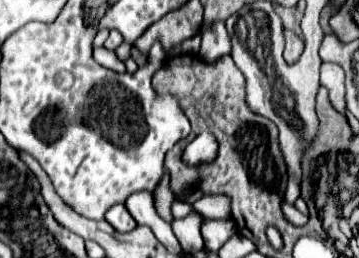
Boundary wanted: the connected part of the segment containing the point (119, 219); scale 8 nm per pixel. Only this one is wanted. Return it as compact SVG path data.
M125 202L113 204L113 206L107 210L105 220L107 220L115 230L119 230L119 232L129 232L129 230L133 230L133 228L137 226L137 222L135 222L135 218L129 214Z

